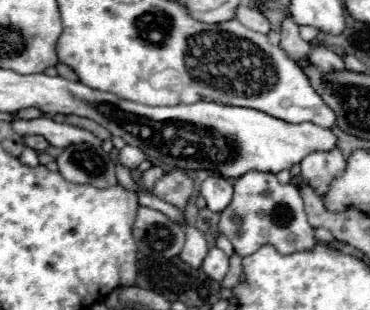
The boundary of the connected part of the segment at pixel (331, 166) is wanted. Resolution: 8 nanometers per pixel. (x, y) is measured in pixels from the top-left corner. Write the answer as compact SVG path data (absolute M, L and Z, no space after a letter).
M338 148L328 150L328 152L310 152L300 162L302 176L310 182L310 186L320 196L326 192L328 182L334 176L338 176L344 170L344 166L346 166L346 158Z

